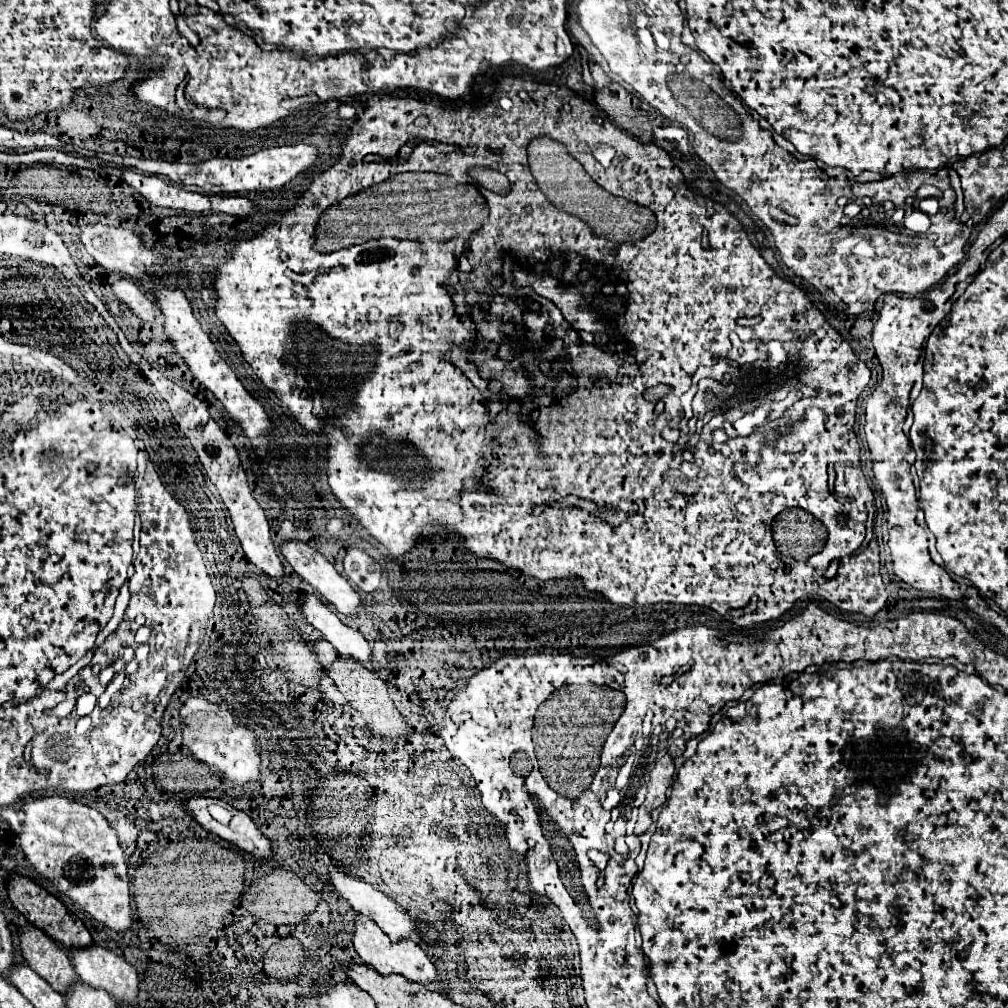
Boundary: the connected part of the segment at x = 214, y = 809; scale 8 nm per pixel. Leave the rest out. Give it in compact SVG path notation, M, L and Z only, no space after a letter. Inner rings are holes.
M191 797L185 807L195 817L195 821L199 821L207 831L211 831L213 835L217 835L217 837L221 837L221 839L237 845L245 853L251 853L251 855L255 855L259 859L267 859L267 857L275 855L273 841L267 839L261 833L261 829L255 825L255 821L249 815L245 815L243 811L233 809L231 805L225 805L222 800L211 799L211 797ZM226 809L229 809L229 811Z

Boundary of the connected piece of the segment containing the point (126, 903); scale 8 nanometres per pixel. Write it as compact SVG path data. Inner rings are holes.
M27 797L23 803L25 821L21 833L21 847L25 851L27 861L35 867L37 873L47 877L61 893L71 897L83 911L87 911L95 921L107 925L113 931L125 933L133 925L133 909L131 909L131 891L129 891L129 875L123 849L117 841L117 831L109 825L109 821L93 807L87 807L77 801L69 801L67 797Z

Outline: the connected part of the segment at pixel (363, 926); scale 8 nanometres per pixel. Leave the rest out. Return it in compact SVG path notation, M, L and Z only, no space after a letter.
M357 917L355 919L355 933L353 933L353 947L357 951L357 955L375 971L379 971L381 975L403 975L409 981L415 983L437 983L437 969L433 965L433 961L425 955L425 951L419 947L419 943L411 941L411 939L401 939L397 943L389 941L389 937L375 925L371 923L371 919L367 917Z

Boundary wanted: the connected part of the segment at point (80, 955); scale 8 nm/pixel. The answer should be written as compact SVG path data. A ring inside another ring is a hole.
M91 945L85 949L73 949L71 961L79 979L95 989L105 989L115 1001L135 1003L139 995L137 971L117 957L113 951Z

